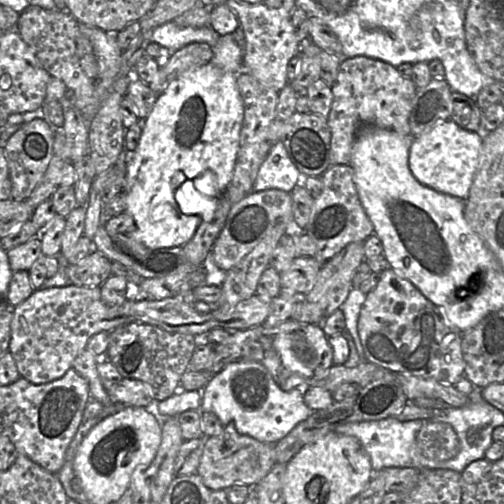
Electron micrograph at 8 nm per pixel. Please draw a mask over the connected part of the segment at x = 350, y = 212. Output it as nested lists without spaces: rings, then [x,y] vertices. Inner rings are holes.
[[[351,165],[330,166],[321,175],[321,181],[322,191],[314,199],[309,223],[303,232],[311,237],[317,247],[314,258],[324,264],[348,244],[364,242],[374,234],[374,229],[360,202]]]

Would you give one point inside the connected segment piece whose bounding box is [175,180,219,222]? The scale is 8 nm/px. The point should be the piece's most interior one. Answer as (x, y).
(190, 201)

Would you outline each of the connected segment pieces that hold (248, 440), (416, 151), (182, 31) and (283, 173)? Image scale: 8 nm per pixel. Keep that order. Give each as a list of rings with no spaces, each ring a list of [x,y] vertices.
[[[233,422],[223,431],[205,439],[205,445],[197,474],[204,484],[212,490],[226,490],[234,484],[255,486],[276,464],[274,444],[258,441],[248,435],[240,434]]]
[[[453,120],[438,122],[428,132],[412,139],[409,169],[422,185],[465,201],[480,164],[483,136],[462,129]]]
[[[174,21],[167,22],[157,27],[152,36],[151,42],[169,49],[171,55],[177,50],[193,42],[205,42],[214,47],[220,35],[210,26],[201,28],[181,27]]]
[[[278,141],[272,145],[259,168],[253,191],[279,189],[290,193],[302,180],[303,177],[289,158],[284,144]]]

